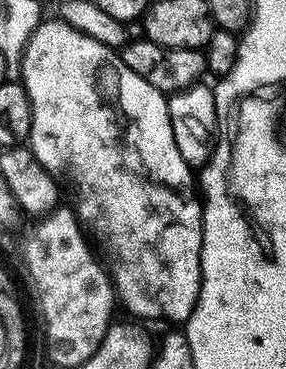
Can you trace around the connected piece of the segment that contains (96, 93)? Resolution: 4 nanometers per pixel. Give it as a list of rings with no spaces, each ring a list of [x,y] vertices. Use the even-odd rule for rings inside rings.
[[[46,19],[35,27],[35,31],[22,53],[21,62],[20,83],[26,88],[32,111],[32,127],[30,128],[28,147],[55,179],[61,179],[63,182],[66,180],[70,184],[70,189],[74,192],[72,208],[79,222],[88,230],[89,236],[93,238],[96,245],[96,240],[98,240],[97,248],[99,250],[102,248],[111,257],[111,266],[109,265],[108,272],[121,308],[123,305],[134,316],[131,317],[134,319],[147,317],[150,321],[158,321],[163,317],[166,321],[185,323],[196,307],[202,282],[202,198],[196,188],[195,170],[184,161],[179,148],[176,147],[172,133],[172,119],[169,117],[167,94],[156,91],[156,87],[152,87],[152,83],[140,79],[140,75],[136,75],[136,71],[132,71],[132,67],[128,67],[128,63],[124,63],[119,52],[84,35],[65,19],[58,19],[58,21]]]

